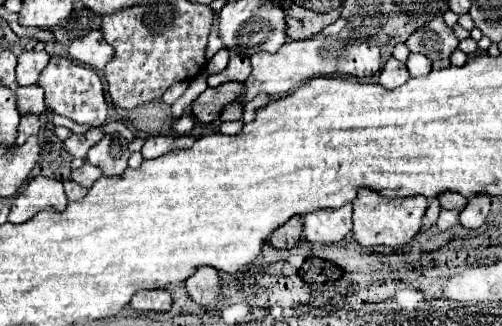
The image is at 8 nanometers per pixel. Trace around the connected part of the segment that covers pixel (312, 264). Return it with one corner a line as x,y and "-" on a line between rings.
310,257
304,261
298,273
306,283
328,283
340,279
344,271
330,261
324,261
320,257

